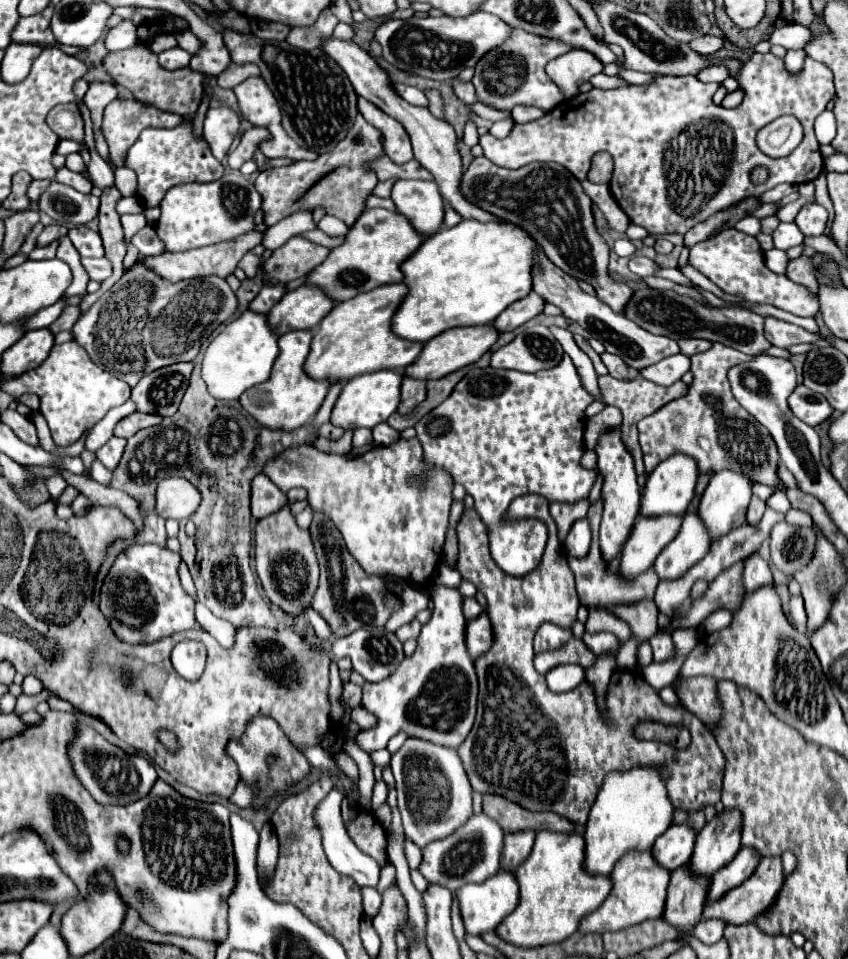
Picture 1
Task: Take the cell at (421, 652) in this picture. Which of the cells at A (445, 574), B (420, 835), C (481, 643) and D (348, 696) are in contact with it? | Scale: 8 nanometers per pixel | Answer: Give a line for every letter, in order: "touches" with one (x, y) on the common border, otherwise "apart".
A: touches (445, 585)
B: touches (433, 742)
C: touches (465, 642)
D: touches (361, 695)

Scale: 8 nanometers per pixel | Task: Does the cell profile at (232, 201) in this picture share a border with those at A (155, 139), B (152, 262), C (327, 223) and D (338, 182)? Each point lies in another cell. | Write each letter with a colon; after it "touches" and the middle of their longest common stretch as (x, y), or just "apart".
A: touches (189, 182)
B: touches (209, 245)
C: apart
D: touches (259, 195)

